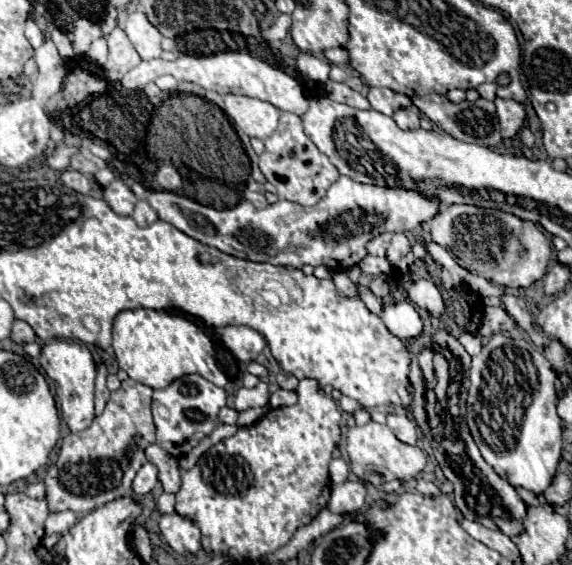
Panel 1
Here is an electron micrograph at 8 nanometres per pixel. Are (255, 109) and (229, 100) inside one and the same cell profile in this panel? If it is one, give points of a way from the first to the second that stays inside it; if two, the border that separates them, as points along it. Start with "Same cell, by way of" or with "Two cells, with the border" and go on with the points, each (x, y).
Same cell, by way of (243, 109)

